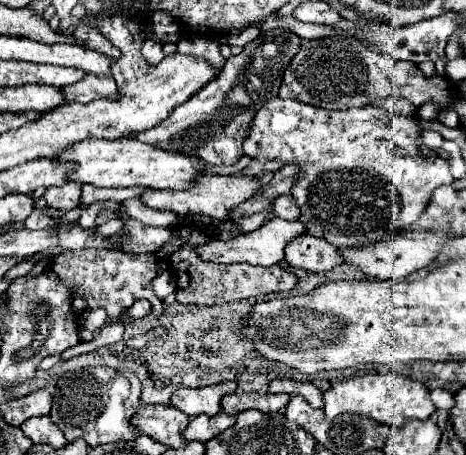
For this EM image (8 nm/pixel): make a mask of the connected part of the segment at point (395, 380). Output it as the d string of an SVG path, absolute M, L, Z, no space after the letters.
M399 372L367 374L367 376L337 382L323 394L323 400L325 400L323 410L327 418L335 418L341 412L357 412L395 428L403 426L411 418L427 420L435 412L435 404L429 398L429 388L423 382L411 380L409 376Z

